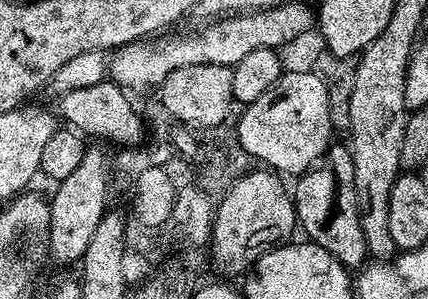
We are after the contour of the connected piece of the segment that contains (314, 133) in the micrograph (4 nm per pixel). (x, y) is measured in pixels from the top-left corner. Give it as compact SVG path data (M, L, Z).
M309 69L283 73L268 92L243 109L246 111L238 122L238 142L244 153L258 161L255 163L279 175L305 174L311 166L318 165L332 145L329 106L328 88L318 73Z

